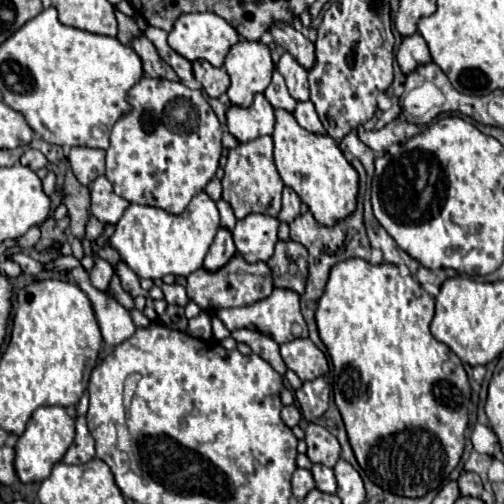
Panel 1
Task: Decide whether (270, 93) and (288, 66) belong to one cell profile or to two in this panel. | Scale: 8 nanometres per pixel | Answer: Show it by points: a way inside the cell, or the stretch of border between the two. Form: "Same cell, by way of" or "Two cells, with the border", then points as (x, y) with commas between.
Two cells, with the border (277, 71), (280, 72), (280, 74), (284, 77), (286, 86), (289, 90), (289, 95), (292, 96), (294, 100), (297, 101)

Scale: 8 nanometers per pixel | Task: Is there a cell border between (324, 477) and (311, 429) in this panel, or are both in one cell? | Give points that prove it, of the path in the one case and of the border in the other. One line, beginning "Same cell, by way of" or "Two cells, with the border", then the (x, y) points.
Two cells, with the border (313, 465), (323, 464), (324, 466), (333, 469)

